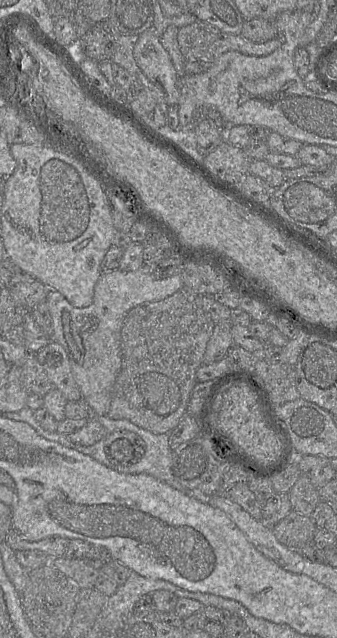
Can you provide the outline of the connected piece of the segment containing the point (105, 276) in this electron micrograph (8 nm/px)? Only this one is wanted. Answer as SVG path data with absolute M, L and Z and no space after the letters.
M141 268L102 273L95 285L94 300L85 308L72 306L56 290L48 291L47 302L53 322L51 340L65 349L82 400L91 413L107 416L110 409L112 387L122 367L121 330L129 311L144 303L161 301L183 286L181 274L159 279Z

